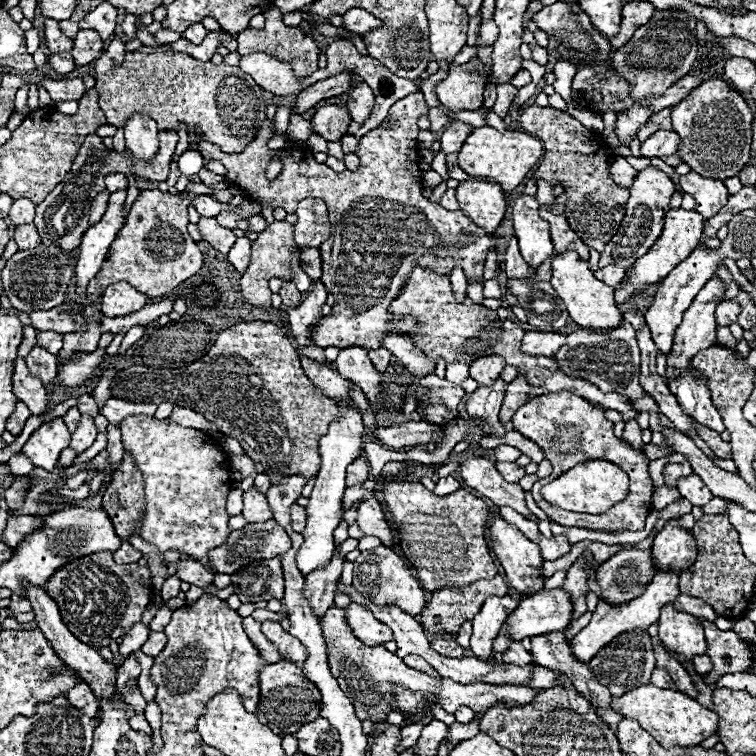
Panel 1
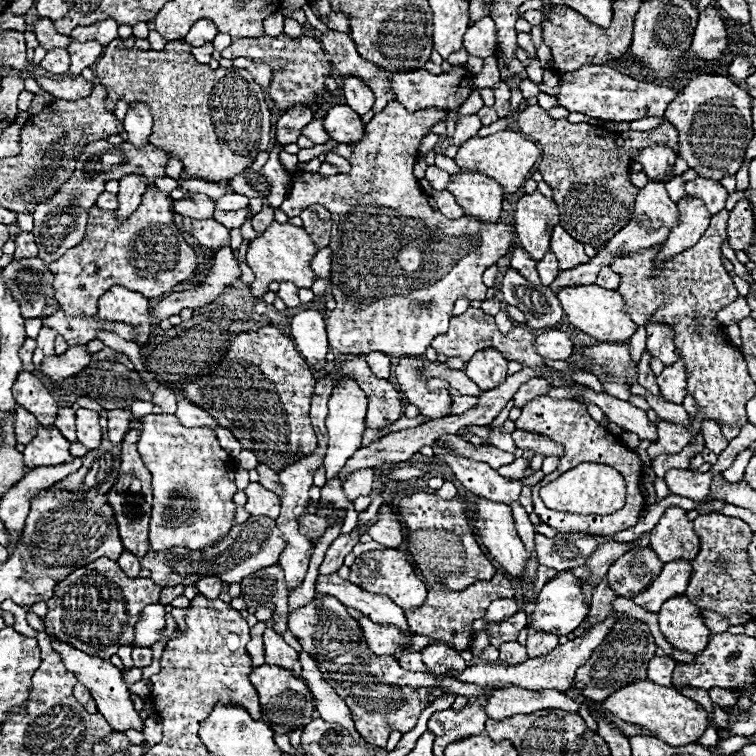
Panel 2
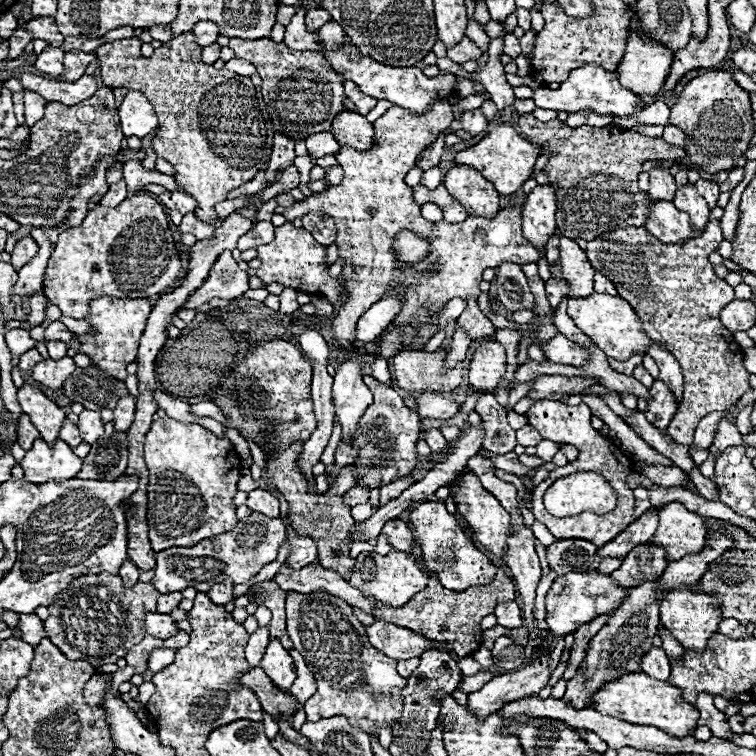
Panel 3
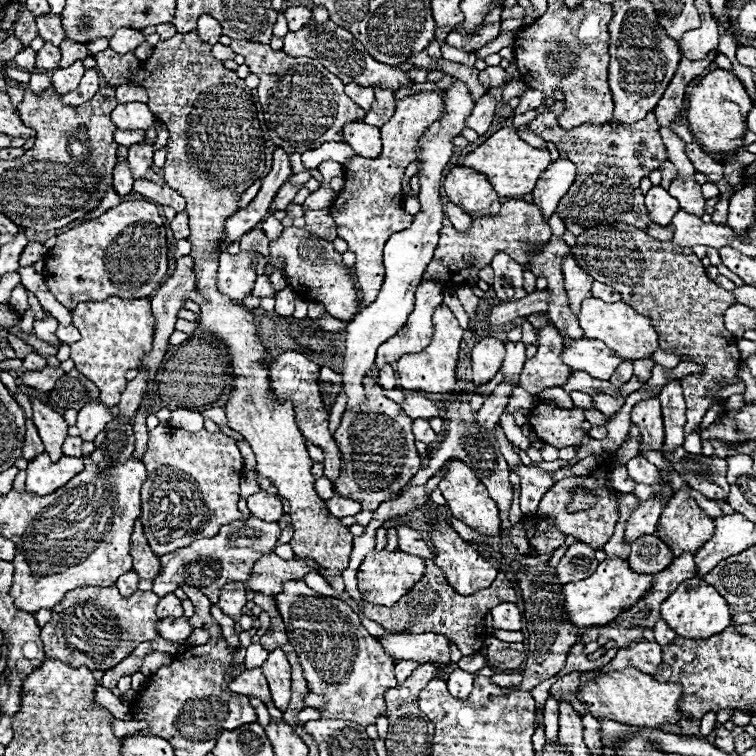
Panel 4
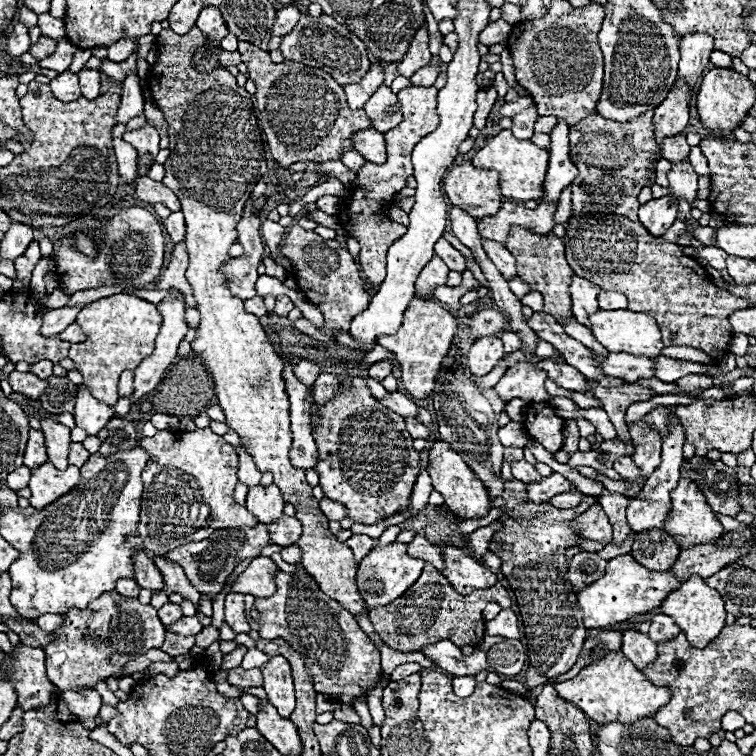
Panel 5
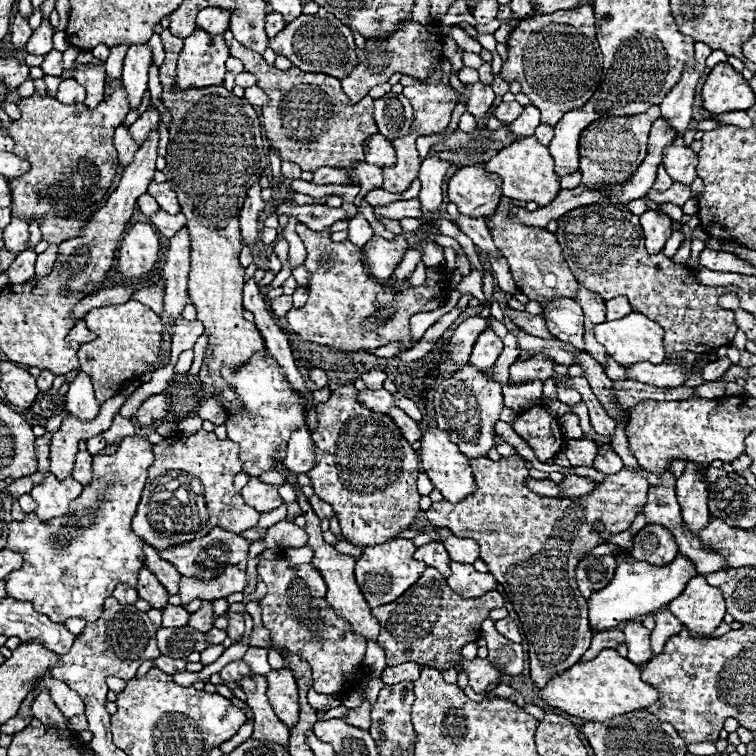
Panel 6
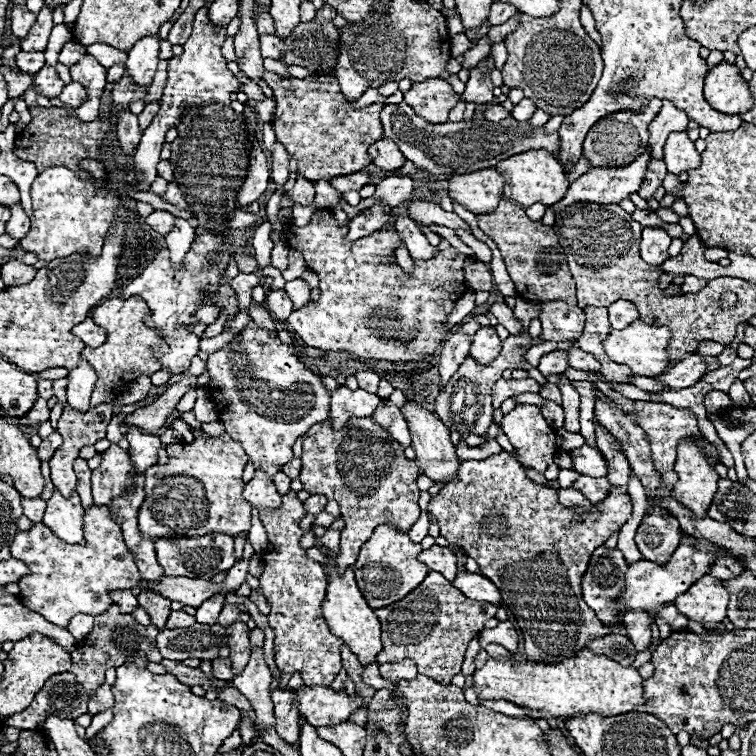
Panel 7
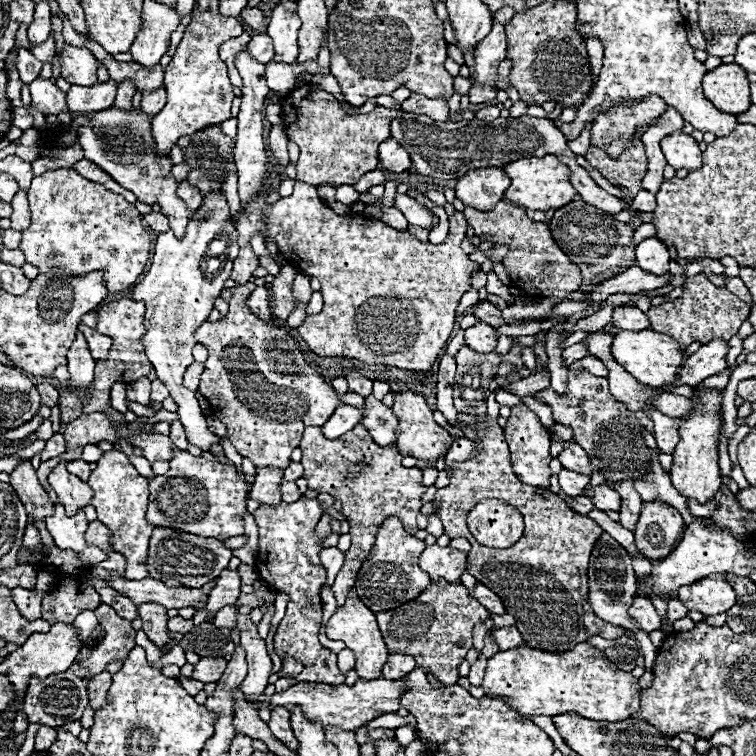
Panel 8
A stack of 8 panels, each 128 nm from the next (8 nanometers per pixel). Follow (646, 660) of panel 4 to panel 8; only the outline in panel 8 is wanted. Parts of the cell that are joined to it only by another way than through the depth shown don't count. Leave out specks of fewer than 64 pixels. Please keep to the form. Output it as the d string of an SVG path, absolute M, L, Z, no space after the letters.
M634 598L634 604L630 606L630 616L638 624L638 628L644 630L644 632L658 630L660 624L662 624L662 620L660 620L656 608L652 606L652 602L644 600L644 598Z

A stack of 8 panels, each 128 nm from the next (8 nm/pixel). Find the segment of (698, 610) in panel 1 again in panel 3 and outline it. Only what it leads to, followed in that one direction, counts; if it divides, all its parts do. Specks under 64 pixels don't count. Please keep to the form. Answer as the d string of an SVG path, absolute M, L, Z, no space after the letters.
M724 618L718 626L718 632L726 636L746 636L746 628L736 618Z

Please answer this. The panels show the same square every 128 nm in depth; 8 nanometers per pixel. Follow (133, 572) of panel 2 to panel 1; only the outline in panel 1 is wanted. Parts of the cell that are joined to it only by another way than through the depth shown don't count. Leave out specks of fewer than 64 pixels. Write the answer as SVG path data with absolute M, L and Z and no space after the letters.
M122 542L122 546L114 552L114 560L118 564L130 564L130 562L138 562L142 558L142 552L136 550L132 544Z

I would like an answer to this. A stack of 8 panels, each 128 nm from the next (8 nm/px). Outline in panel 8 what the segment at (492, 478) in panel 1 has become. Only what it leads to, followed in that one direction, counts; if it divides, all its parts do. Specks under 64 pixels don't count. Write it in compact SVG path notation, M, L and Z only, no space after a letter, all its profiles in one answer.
M368 396L366 402L366 416L362 418L362 424L368 428L370 436L380 446L392 446L396 444L398 436L398 420L392 412L392 408L384 406L374 396Z

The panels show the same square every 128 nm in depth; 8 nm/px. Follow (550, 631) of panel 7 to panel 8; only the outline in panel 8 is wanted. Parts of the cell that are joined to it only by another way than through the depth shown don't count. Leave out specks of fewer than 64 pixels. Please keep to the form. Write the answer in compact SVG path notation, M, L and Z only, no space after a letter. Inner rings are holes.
M490 392L486 416L482 416L482 418L466 416L466 414L458 416L458 420L468 422L468 424L478 424L482 420L488 420L490 426L488 426L488 430L478 432L480 438L476 442L480 446L480 452L468 462L454 464L450 470L450 483L442 490L438 490L438 494L434 498L434 502L438 504L436 514L444 522L444 534L448 534L450 538L468 538L470 540L472 550L468 554L468 572L472 576L476 576L478 582L486 584L492 592L496 592L502 598L502 602L506 606L506 612L510 612L516 618L516 622L518 622L516 628L520 630L526 646L538 648L538 650L544 650L544 652L568 652L576 644L588 640L590 636L606 636L606 640L614 640L614 636L624 636L626 634L624 628L606 624L604 620L594 616L594 612L588 604L588 576L586 576L588 558L590 558L594 542L602 536L604 530L594 520L570 510L566 506L566 502L562 498L554 496L548 488L534 488L534 486L522 484L518 480L518 476L512 472L508 444L502 436L502 428L496 424L498 410L500 410L500 404L496 402L496 392ZM482 498L504 500L510 506L518 508L518 512L522 512L522 516L524 516L524 536L516 542L516 546L486 548L486 546L478 544L474 540L474 536L470 536L468 526L466 526L466 516L468 516L470 508L474 508L474 504L478 504Z

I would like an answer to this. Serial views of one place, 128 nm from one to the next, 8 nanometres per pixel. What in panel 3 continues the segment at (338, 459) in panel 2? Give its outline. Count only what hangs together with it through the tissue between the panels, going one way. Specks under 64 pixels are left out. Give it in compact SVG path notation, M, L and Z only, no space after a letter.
M352 356L334 374L332 402L334 416L342 426L342 442L354 438L362 412L372 404L372 392L362 382L362 360L364 356Z

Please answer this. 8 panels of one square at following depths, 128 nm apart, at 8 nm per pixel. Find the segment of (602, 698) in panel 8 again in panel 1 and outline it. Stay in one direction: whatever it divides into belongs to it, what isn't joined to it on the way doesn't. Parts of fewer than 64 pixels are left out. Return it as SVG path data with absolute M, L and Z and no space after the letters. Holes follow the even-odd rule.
M350 602L344 612L348 618L348 626L366 646L376 646L392 640L390 628L386 628L386 624L380 624L380 620L366 606ZM646 684L640 688L634 688L632 692L626 692L620 698L614 698L610 704L618 714L624 718L640 722L646 732L650 732L664 748L674 748L674 746L694 746L700 744L702 740L710 738L718 730L718 714L700 706L694 698L676 692L676 690L662 690L656 688L654 684Z

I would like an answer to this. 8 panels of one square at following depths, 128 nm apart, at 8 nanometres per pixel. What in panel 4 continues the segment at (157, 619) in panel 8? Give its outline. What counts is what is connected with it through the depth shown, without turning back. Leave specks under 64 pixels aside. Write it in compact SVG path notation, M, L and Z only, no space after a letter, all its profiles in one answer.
M140 522L134 524L130 554L134 558L134 570L138 572L138 576L154 580L154 576L160 572L160 562L158 562L158 556L150 550L150 546L148 546L148 542L144 538Z

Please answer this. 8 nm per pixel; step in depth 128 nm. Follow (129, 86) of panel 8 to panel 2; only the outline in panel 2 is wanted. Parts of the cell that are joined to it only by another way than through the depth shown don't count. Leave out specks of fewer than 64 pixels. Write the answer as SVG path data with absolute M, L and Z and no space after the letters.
M102 192L96 200L96 208L100 208L100 210L114 210L116 206L118 206L116 196L110 194L110 192Z

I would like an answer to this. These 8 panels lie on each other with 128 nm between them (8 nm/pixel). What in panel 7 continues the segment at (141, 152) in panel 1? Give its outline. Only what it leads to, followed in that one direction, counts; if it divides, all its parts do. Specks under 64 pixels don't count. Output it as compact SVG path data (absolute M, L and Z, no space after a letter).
M158 36L142 38L130 48L128 60L126 60L126 70L138 86L148 86L152 82L152 76L158 66L158 50L160 50Z

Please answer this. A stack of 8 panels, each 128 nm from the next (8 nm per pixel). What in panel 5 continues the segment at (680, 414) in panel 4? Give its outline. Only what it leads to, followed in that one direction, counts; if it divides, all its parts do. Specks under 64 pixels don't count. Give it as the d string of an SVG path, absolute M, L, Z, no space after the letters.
M670 416L670 424L668 424L668 432L662 438L662 462L660 466L648 476L646 484L642 486L640 494L630 500L628 504L628 524L634 532L642 532L642 530L650 530L650 528L662 528L664 526L664 518L670 512L670 492L676 488L678 480L680 480L680 464L682 464L682 444L684 444L684 428L678 424L676 416Z

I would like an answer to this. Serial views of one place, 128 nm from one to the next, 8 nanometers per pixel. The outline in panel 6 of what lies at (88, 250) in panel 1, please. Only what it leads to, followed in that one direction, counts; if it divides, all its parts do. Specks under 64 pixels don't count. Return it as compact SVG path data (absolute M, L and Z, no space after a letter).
M148 110L148 112L144 112L128 130L130 130L130 134L132 134L132 138L138 142L138 144L144 144L146 142L146 136L154 130L154 128L158 128L158 122L160 122L160 118L158 118L158 112L156 110Z

